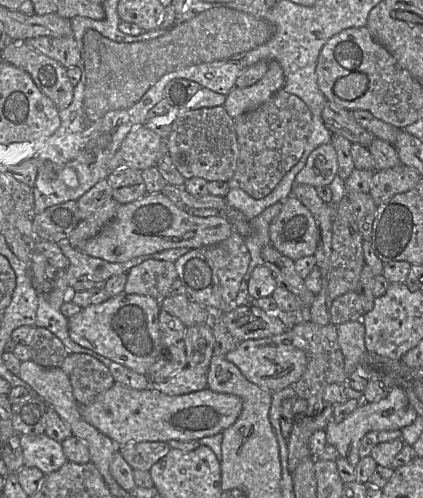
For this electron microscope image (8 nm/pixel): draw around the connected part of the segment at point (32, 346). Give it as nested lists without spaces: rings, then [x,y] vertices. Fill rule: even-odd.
[[[32,326],[24,343],[29,347],[31,360],[43,367],[60,367],[67,349],[61,340],[46,328]]]

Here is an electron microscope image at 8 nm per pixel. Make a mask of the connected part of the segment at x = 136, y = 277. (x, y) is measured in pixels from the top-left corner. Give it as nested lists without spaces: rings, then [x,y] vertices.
[[[147,259],[127,272],[126,294],[139,294],[158,301],[170,296],[171,284],[178,278],[174,263]]]

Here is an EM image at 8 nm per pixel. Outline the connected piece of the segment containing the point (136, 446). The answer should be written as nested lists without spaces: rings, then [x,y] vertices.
[[[137,442],[118,447],[118,452],[133,470],[149,471],[171,449],[165,442]]]

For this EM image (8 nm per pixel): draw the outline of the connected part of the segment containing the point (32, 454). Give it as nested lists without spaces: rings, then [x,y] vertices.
[[[46,434],[22,435],[20,443],[23,450],[24,467],[36,467],[48,475],[68,462],[62,444]]]

